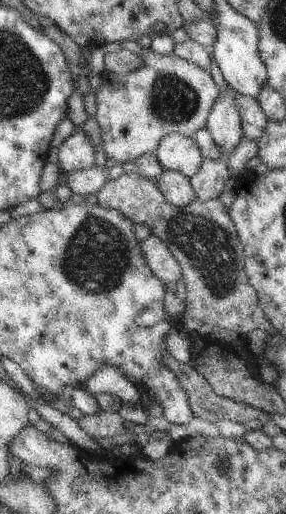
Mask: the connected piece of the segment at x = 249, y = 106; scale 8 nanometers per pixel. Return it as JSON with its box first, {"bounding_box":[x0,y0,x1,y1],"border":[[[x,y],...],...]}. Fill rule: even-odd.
{"bounding_box":[235,93,268,141],"border":[[[236,93],[235,98],[243,138],[247,137],[247,139],[251,139],[251,141],[258,140],[259,137],[261,137],[261,133],[265,131],[265,127],[267,127],[268,119],[265,113],[253,97]]]}

